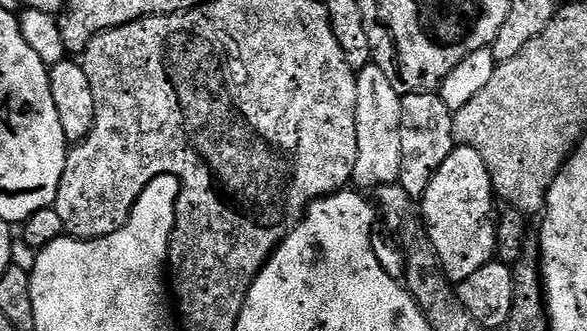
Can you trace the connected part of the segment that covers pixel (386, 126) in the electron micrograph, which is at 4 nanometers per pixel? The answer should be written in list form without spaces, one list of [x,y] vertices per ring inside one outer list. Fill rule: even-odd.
[[[373,63],[357,70],[356,83],[356,139],[358,154],[354,168],[353,184],[359,190],[377,191],[383,185],[397,182],[402,166],[400,155],[400,119],[402,118],[403,94],[392,87],[392,79]]]

